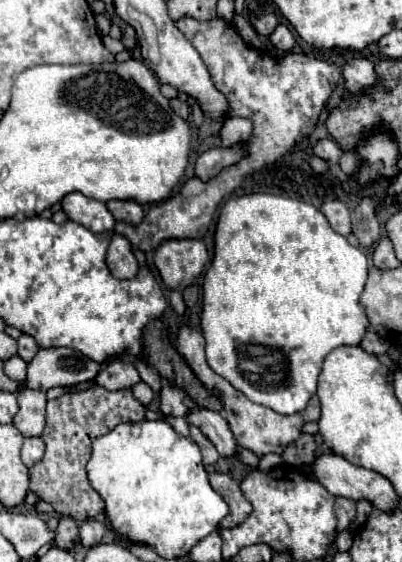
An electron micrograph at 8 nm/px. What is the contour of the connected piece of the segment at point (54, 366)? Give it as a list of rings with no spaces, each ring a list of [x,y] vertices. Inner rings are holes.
[[[40,348],[28,364],[26,386],[30,390],[50,390],[54,386],[74,386],[90,382],[100,372],[100,364],[72,348]]]

